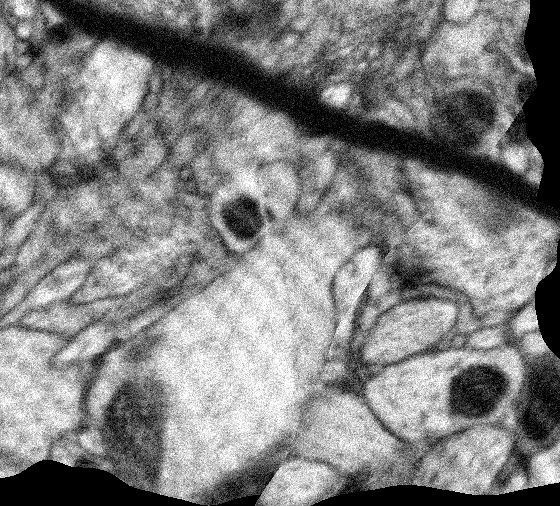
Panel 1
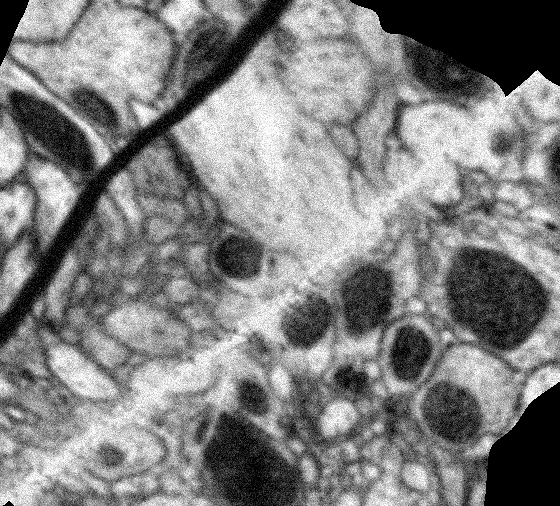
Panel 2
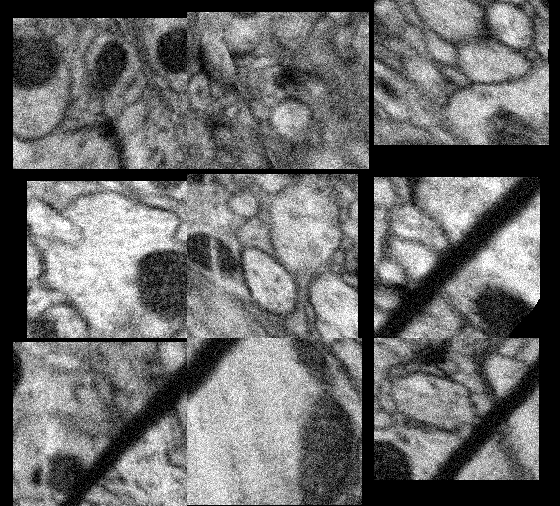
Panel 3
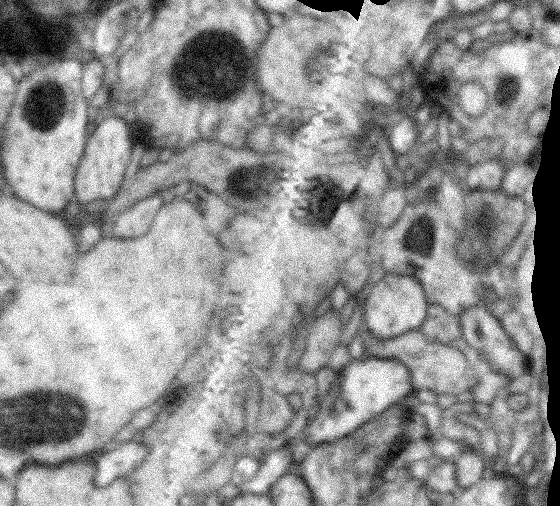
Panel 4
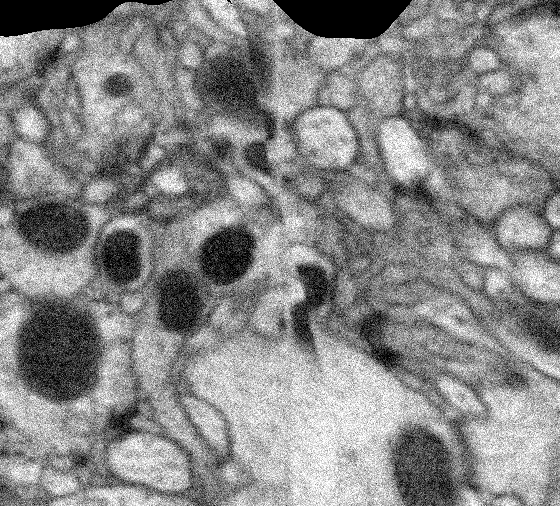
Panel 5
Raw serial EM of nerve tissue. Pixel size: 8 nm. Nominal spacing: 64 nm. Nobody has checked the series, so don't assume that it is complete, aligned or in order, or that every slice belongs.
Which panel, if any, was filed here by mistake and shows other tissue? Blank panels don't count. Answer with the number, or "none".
none

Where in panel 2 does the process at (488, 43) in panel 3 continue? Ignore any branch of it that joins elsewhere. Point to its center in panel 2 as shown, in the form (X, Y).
(55, 198)

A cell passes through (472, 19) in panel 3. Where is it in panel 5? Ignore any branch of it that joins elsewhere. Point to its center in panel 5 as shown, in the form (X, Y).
(521, 229)

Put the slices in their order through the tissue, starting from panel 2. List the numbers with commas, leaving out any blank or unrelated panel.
2, 5, 4, 1, 3

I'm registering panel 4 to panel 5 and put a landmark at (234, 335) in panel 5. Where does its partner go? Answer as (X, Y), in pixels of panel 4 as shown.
(223, 242)

